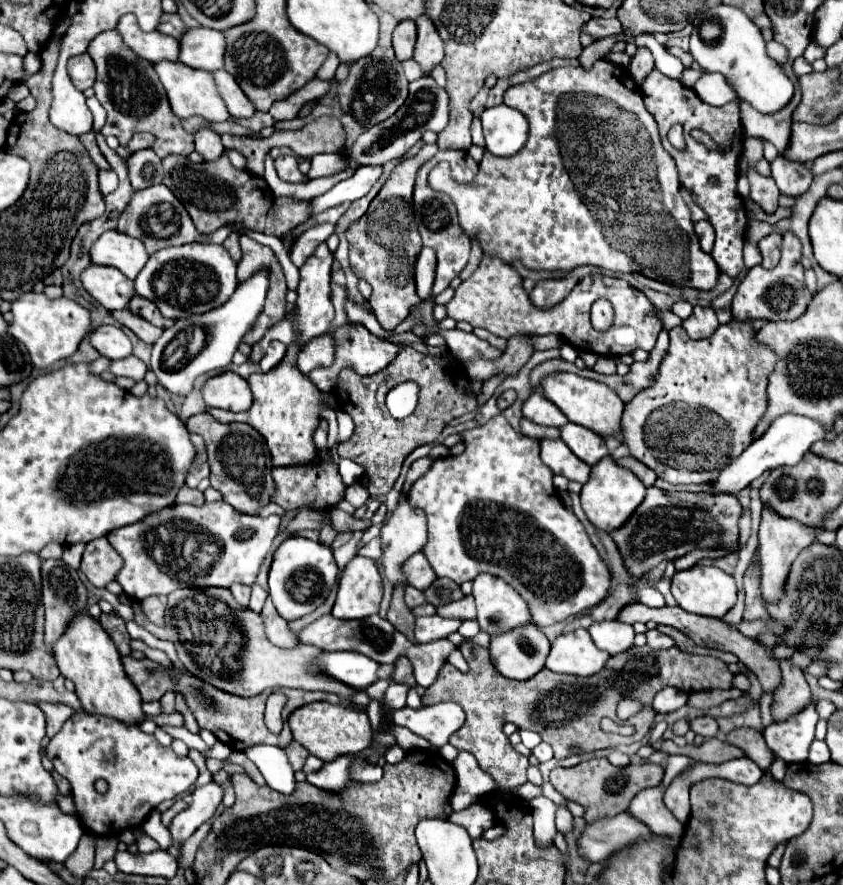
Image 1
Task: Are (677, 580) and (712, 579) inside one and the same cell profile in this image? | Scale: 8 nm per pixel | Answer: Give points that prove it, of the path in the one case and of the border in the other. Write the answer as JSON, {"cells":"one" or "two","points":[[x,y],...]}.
{"cells":"one","points":[[695,579]]}

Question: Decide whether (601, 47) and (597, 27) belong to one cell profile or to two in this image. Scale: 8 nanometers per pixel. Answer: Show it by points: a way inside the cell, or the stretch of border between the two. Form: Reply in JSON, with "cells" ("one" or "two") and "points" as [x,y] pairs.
{"cells":"two","points":[[596,39],[602,39],[605,37],[617,36],[622,34]]}

